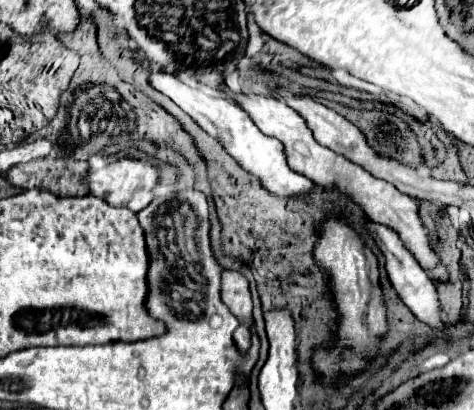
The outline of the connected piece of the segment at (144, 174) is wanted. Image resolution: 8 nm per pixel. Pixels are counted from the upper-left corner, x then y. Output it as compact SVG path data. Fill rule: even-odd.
M118 158L112 164L108 164L104 170L94 170L88 174L86 178L90 182L90 194L104 198L110 206L124 206L130 208L134 212L140 212L142 208L146 208L156 196L152 194L152 190L156 188L158 180L160 180L160 162L154 158L146 158L146 160L138 160L138 158Z

